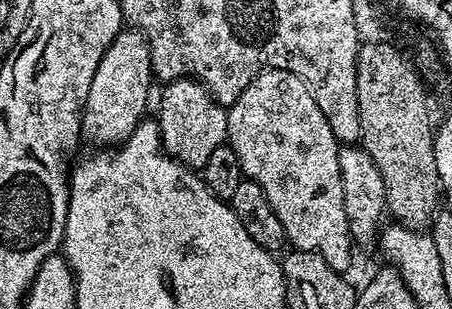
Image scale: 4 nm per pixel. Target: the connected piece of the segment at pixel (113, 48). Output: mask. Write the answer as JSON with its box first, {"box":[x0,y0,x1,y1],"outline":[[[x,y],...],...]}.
{"box":[82,28,154,148],"outline":[[[123,28],[116,40],[112,40],[108,52],[104,52],[96,76],[92,76],[92,88],[88,88],[86,108],[82,112],[82,138],[95,142],[98,148],[114,148],[126,142],[147,117],[150,82],[154,81],[149,40],[137,28]]]}

